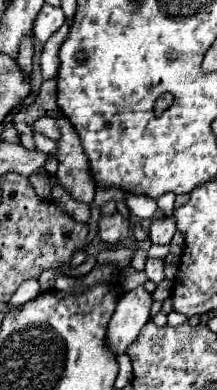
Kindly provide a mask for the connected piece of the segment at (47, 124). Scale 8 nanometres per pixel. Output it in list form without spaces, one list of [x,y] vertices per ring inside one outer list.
[[[42,117],[32,127],[34,127],[34,131],[40,131],[42,135],[46,135],[54,141],[60,139],[60,129],[56,129],[56,119],[52,119],[52,117]]]

